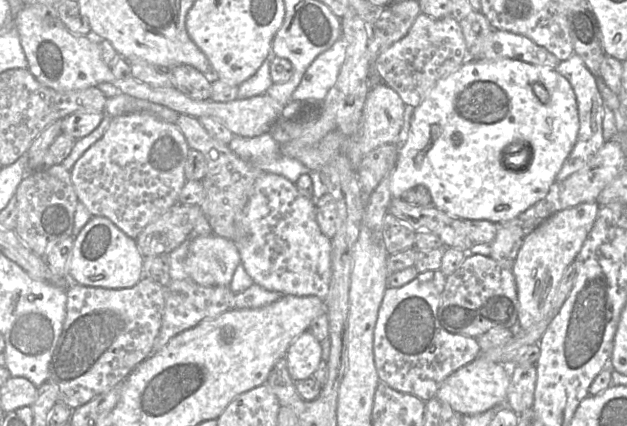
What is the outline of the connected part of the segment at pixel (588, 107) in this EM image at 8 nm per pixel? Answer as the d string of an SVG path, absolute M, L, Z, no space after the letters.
M575 53L567 60L561 61L555 69L568 80L573 88L579 117L579 131L575 145L556 175L556 181L563 181L581 169L605 143L602 129L603 100L596 84L596 78L585 66L583 60Z

